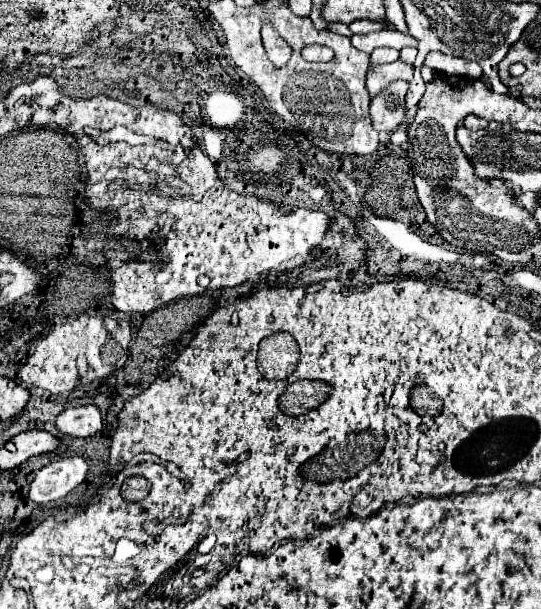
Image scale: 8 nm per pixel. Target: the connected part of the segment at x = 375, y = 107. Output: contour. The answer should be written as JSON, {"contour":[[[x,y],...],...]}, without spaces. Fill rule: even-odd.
{"contour":[[[392,81],[382,93],[370,101],[370,119],[376,131],[394,131],[406,119],[404,97],[408,91],[406,81]]]}

